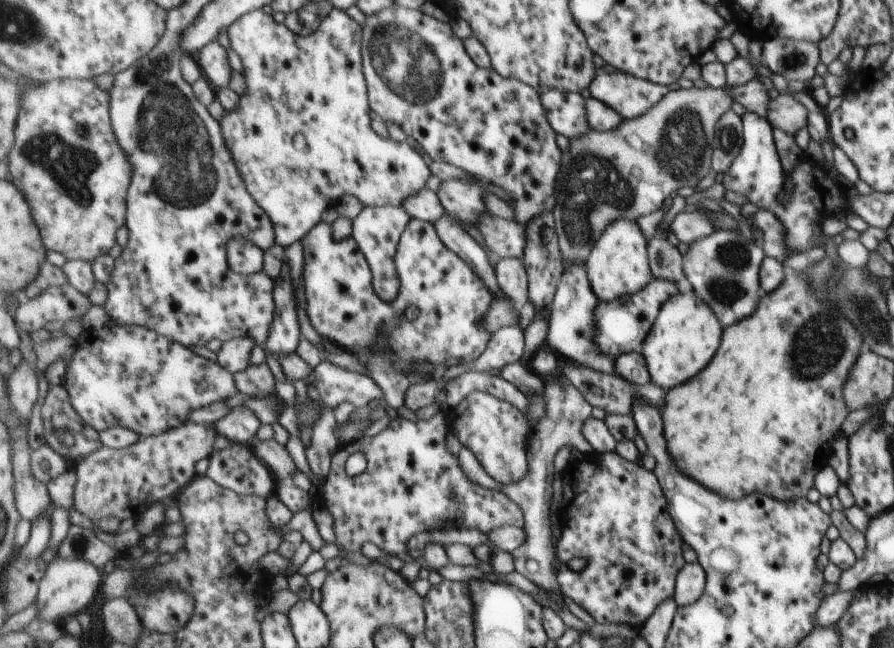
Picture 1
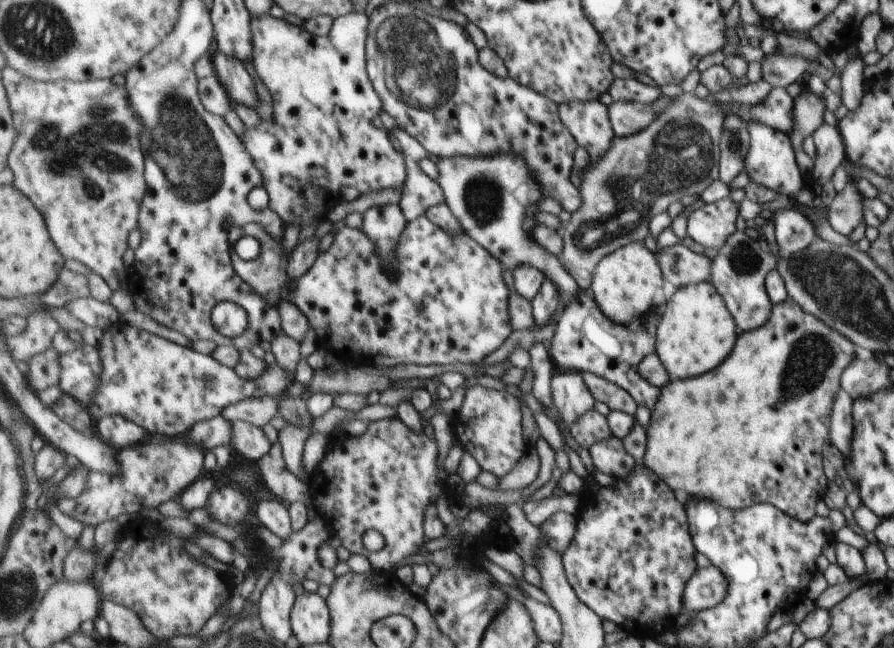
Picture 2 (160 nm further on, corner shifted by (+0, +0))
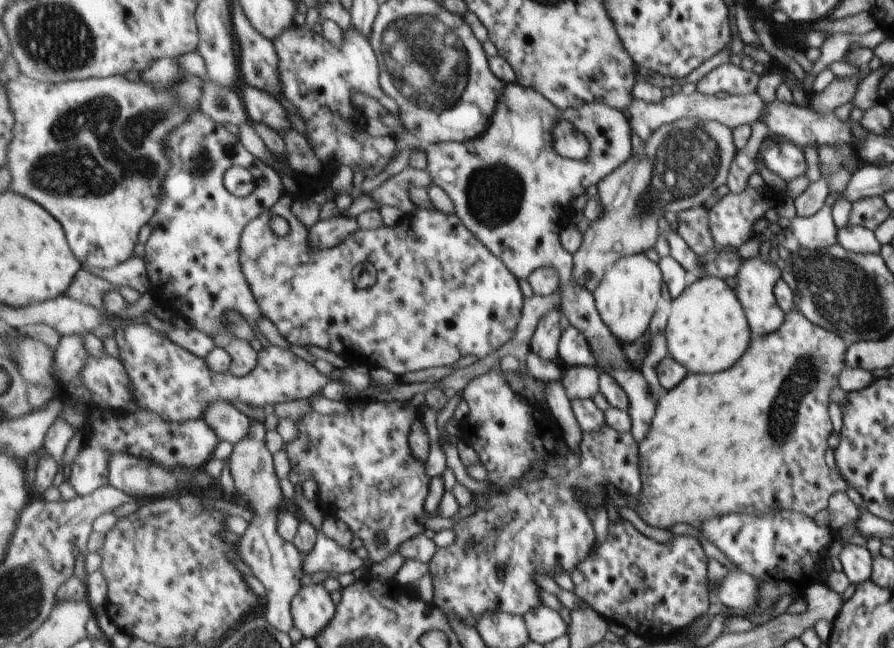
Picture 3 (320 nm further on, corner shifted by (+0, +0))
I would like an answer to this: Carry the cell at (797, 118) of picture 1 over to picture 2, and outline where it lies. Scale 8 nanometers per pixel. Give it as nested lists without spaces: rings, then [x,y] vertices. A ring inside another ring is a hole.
[[[810,90],[792,99],[792,130],[787,133],[793,150],[795,163],[808,181],[814,165],[813,160],[802,149],[802,140],[823,124],[824,99]]]

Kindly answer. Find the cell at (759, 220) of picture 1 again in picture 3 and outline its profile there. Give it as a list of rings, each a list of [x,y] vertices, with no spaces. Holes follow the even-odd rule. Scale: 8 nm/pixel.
[[[828,192],[821,208],[813,215],[796,215],[784,225],[784,230],[789,231],[796,238],[799,247],[817,250],[836,244],[835,226],[832,222],[830,207],[838,197],[834,192]]]

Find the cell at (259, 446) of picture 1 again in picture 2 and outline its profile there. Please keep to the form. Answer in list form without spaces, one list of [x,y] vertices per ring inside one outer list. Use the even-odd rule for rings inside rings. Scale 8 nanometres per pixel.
[[[234,420],[231,424],[231,445],[247,460],[256,460],[257,463],[271,450],[272,442],[267,438],[264,427],[255,426],[244,420]]]

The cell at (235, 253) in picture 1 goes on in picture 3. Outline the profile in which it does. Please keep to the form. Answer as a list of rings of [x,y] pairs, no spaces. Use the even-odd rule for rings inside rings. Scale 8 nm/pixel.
[[[286,193],[276,207],[267,210],[264,215],[260,215],[256,220],[251,220],[243,234],[241,234],[241,246],[239,246],[239,262],[241,262],[241,270],[249,282],[249,288],[256,297],[261,309],[264,310],[265,318],[269,318],[271,322],[277,326],[277,330],[283,334],[284,338],[289,340],[293,346],[316,346],[335,353],[335,355],[343,356],[345,361],[350,365],[366,365],[368,368],[388,369],[397,378],[409,374],[409,372],[418,372],[428,370],[433,367],[442,367],[453,365],[459,362],[465,356],[474,356],[479,359],[495,352],[501,348],[503,344],[509,342],[513,338],[519,319],[523,315],[525,296],[521,292],[521,284],[519,280],[511,273],[505,262],[497,257],[479,237],[475,236],[471,230],[464,226],[464,222],[456,214],[444,214],[437,210],[420,210],[418,215],[405,214],[403,220],[393,227],[384,226],[377,229],[357,230],[355,234],[349,236],[348,240],[341,242],[335,248],[329,250],[313,250],[309,248],[309,228],[305,228],[303,222],[299,222],[299,218],[293,214],[293,204],[296,197]],[[273,216],[283,217],[289,225],[289,231],[285,236],[278,236],[271,228],[271,218]],[[361,264],[372,264],[377,274],[377,280],[373,286],[367,290],[361,290],[353,284],[353,272],[355,268],[359,268]]]

